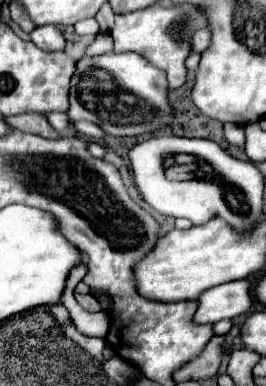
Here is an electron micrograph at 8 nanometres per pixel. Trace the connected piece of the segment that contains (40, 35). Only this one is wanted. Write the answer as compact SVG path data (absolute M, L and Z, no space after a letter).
M40 25L30 33L30 39L42 51L64 51L66 39L56 25Z

